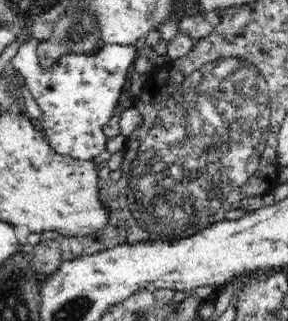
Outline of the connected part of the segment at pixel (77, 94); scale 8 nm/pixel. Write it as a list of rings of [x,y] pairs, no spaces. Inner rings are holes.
[[[31,39],[29,42],[23,42],[21,49],[25,66],[24,85],[27,86],[41,109],[40,124],[44,137],[48,139],[52,149],[59,154],[81,161],[92,161],[95,156],[99,156],[101,152],[105,151],[108,137],[103,131],[103,126],[113,118],[114,114],[119,113],[120,99],[122,93],[126,92],[128,73],[131,72],[134,64],[137,45],[103,45],[99,50],[89,55],[66,54],[63,59],[57,60],[49,70],[41,69],[37,46],[38,42]]]

